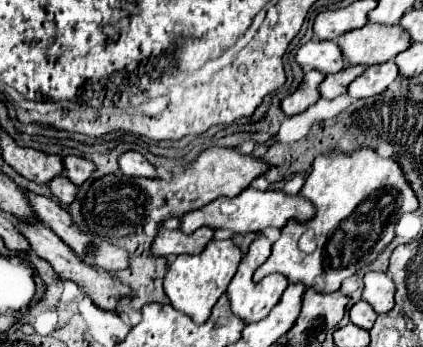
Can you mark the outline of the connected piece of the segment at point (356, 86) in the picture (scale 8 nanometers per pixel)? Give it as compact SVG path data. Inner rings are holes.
M394 61L370 65L370 67L366 67L366 71L360 77L356 77L348 85L346 93L352 99L366 99L366 97L380 95L388 89L388 85L396 79L396 75L398 75L398 67L396 67Z

